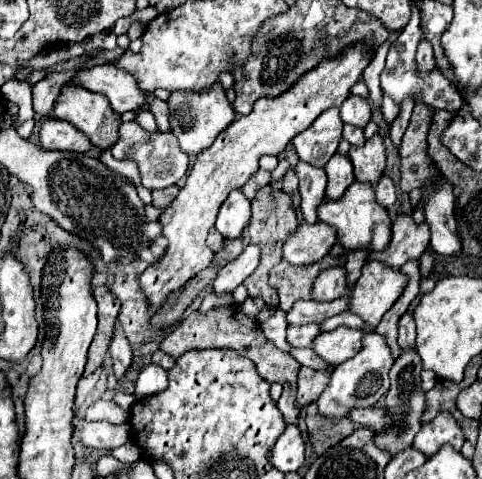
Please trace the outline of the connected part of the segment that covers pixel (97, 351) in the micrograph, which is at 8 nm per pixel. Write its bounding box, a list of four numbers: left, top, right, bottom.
[85,286,121,374]

